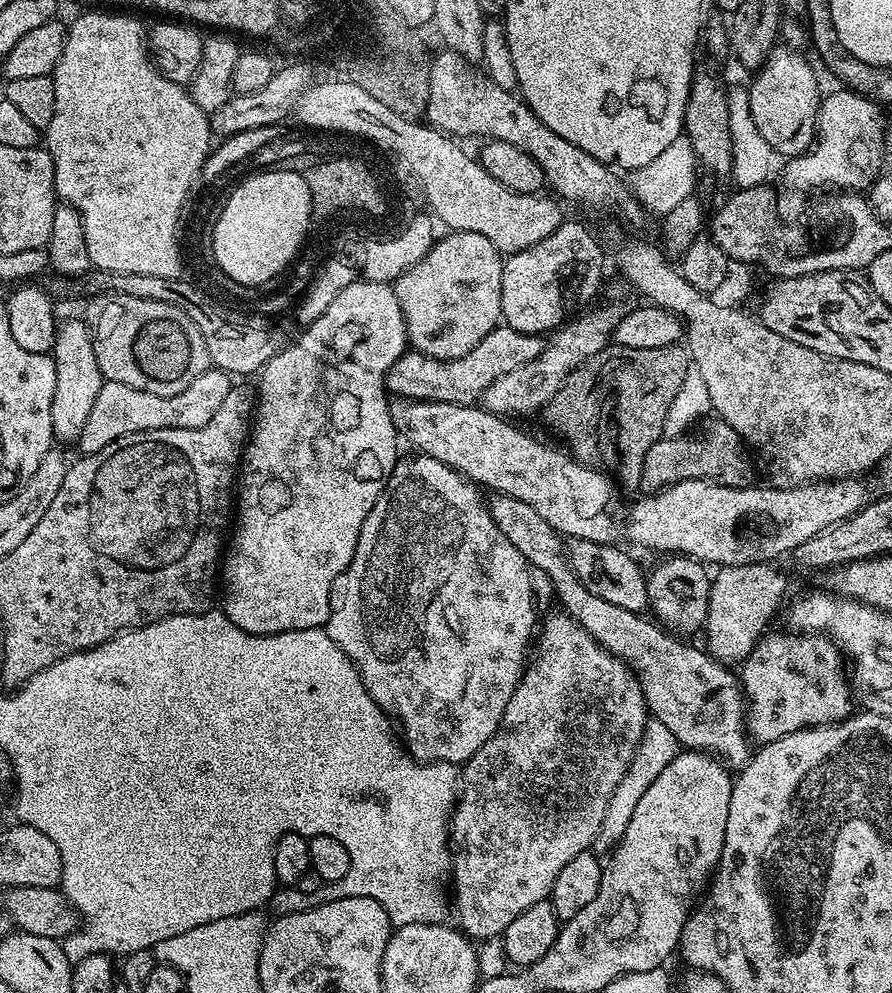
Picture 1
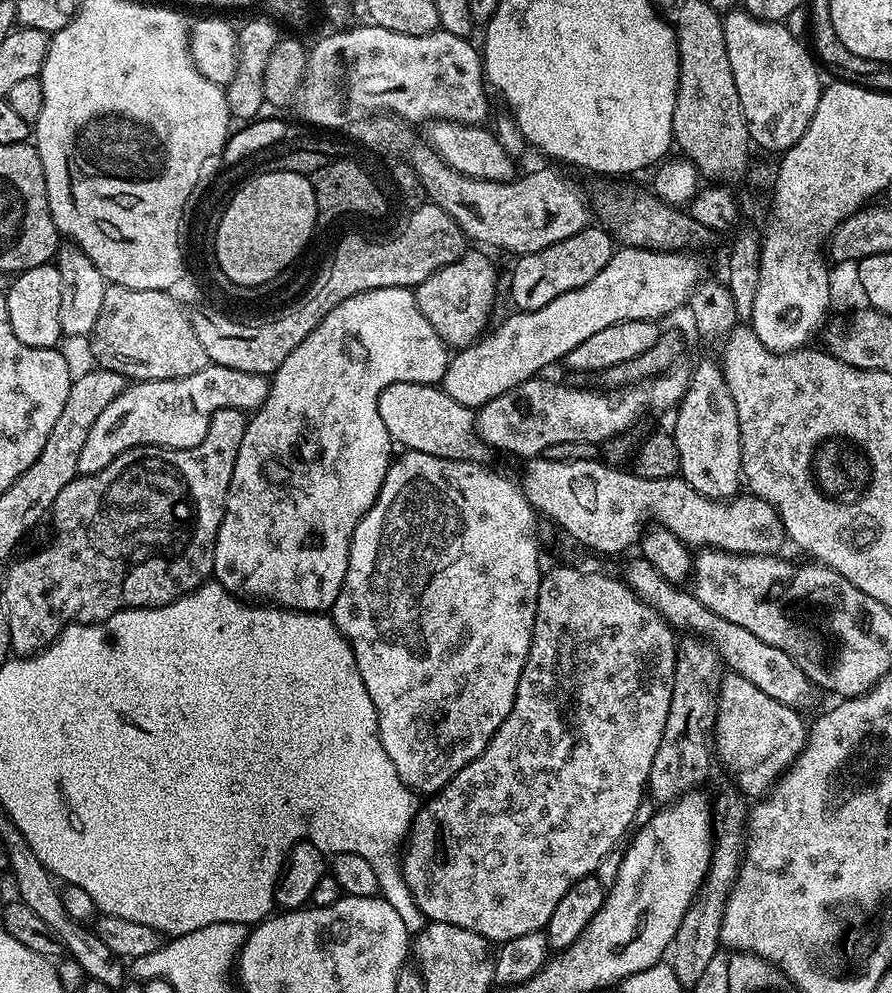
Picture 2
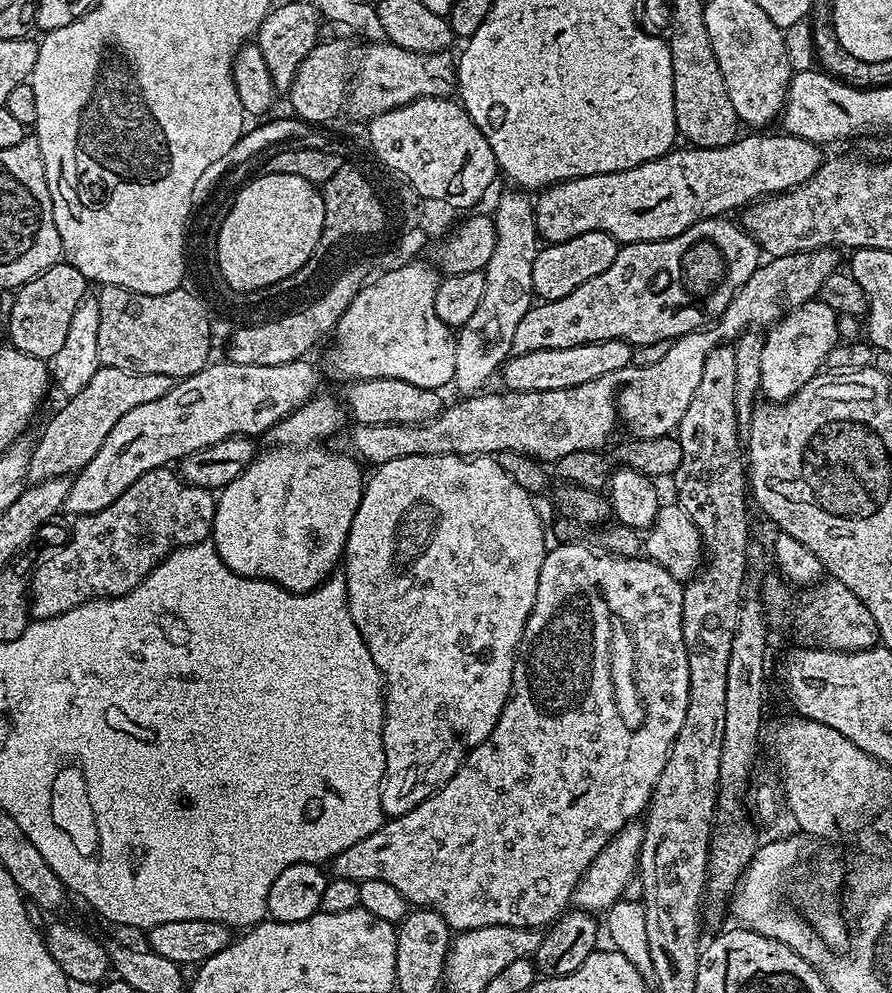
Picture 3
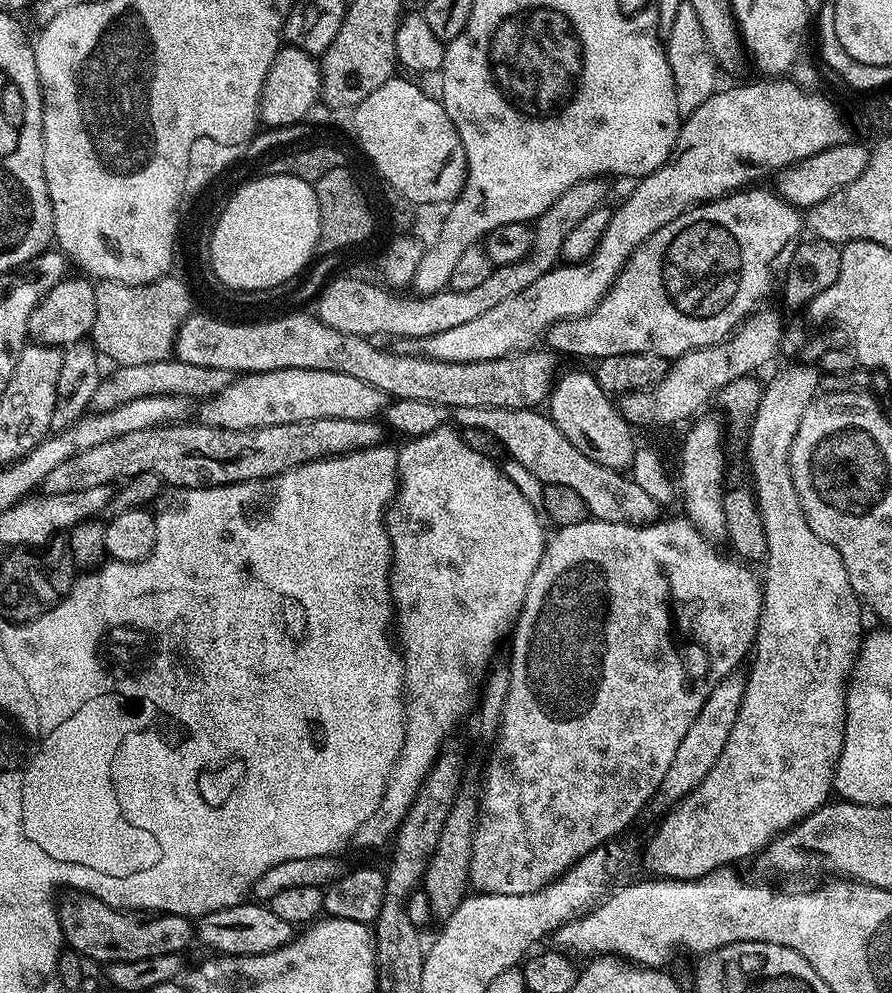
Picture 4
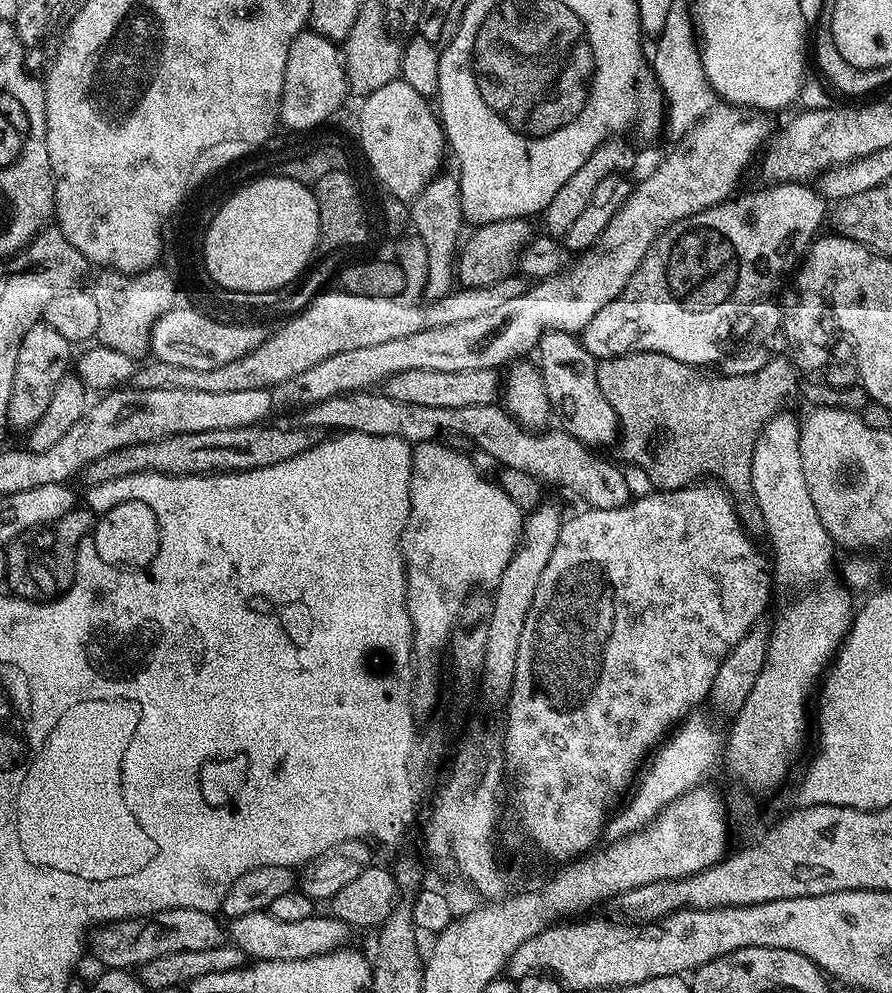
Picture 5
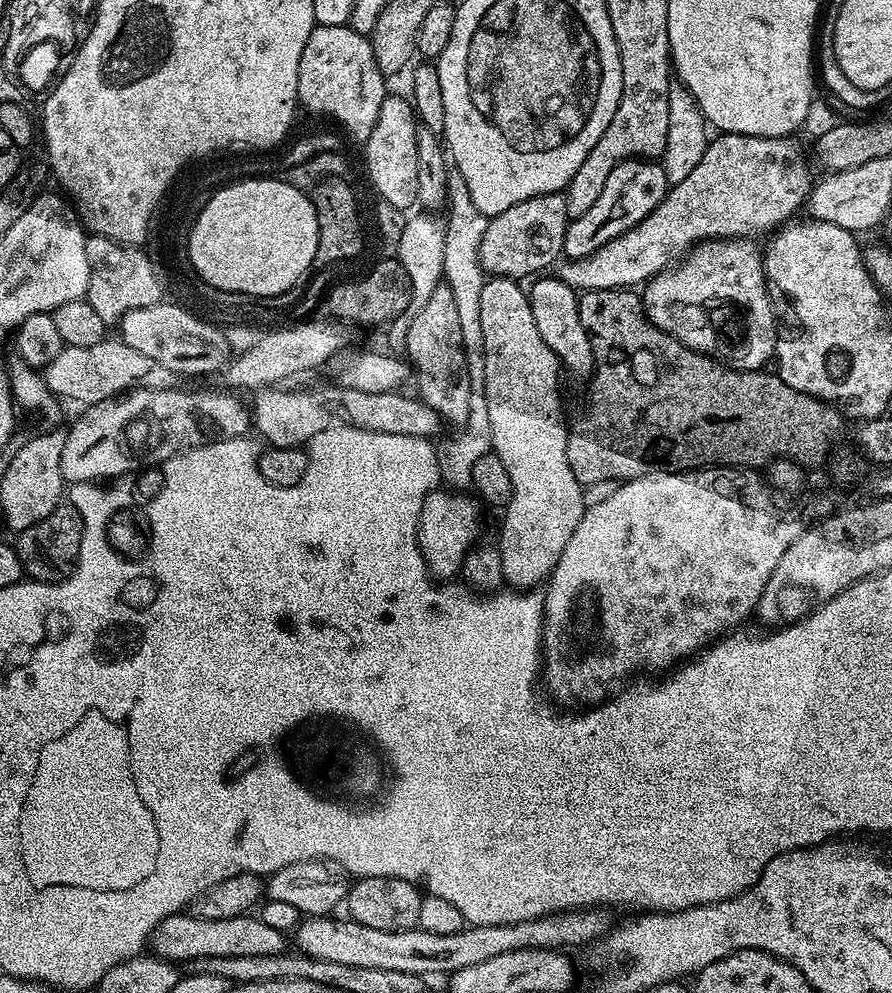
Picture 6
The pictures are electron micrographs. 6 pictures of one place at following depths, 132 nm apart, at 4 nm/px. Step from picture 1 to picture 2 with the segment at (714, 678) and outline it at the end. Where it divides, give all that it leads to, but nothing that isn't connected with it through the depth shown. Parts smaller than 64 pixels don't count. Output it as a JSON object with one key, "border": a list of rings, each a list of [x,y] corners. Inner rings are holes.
{"border":[[[725,671],[720,678],[720,694],[716,709],[714,752],[728,767],[729,778],[745,797],[752,800],[767,795],[808,741],[809,725],[799,711],[762,694],[754,682],[746,682],[738,673]]]}

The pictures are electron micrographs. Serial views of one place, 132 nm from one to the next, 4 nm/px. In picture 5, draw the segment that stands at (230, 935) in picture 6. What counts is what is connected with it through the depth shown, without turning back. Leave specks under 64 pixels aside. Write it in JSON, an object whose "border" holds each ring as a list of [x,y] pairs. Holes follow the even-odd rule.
{"border":[[[167,908],[151,912],[149,916],[131,916],[128,920],[111,921],[110,926],[100,926],[90,936],[90,952],[104,963],[105,969],[139,969],[141,964],[162,954],[175,954],[177,950],[210,950],[210,946],[225,943],[226,932],[210,912],[189,908]]]}

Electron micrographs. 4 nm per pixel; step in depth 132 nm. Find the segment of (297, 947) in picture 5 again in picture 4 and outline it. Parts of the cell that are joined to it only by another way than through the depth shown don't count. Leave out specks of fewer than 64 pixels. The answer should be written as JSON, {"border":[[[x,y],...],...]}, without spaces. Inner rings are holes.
{"border":[[[241,902],[231,904],[228,908],[219,908],[210,914],[199,917],[194,924],[194,940],[204,948],[209,948],[209,953],[221,956],[257,956],[266,954],[282,944],[287,944],[294,934],[293,925],[282,922],[278,914],[272,912],[271,907],[265,906],[260,902]]]}

